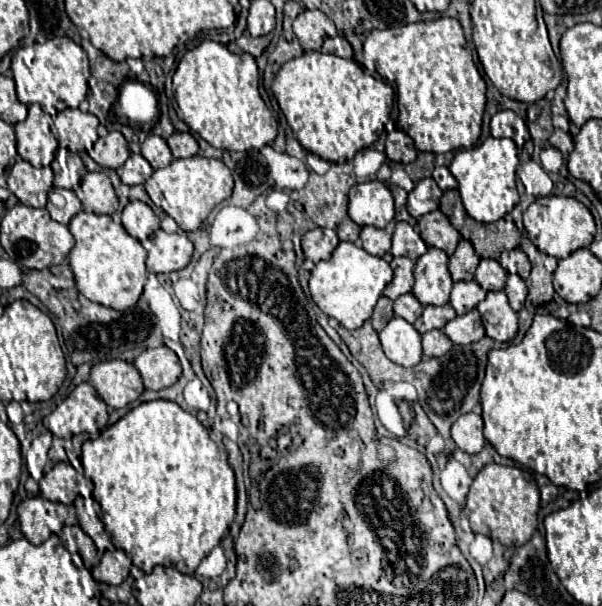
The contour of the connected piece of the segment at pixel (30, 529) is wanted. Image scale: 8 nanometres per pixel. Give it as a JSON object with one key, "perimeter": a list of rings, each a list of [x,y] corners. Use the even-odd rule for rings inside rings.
{"perimeter":[[[41,496],[23,500],[17,514],[21,532],[31,544],[41,544],[51,534],[59,534],[64,526],[77,524],[73,506],[49,502]]]}

